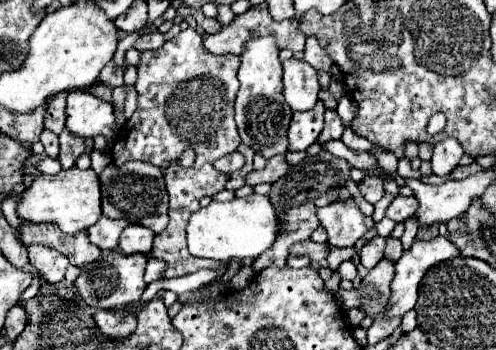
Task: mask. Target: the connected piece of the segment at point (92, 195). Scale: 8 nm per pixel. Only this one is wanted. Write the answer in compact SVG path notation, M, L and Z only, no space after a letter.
M60 170L56 176L42 174L34 178L32 186L24 192L22 202L18 204L18 216L30 222L56 222L62 232L76 234L88 230L102 216L102 198L100 198L100 178L98 174L88 170Z

